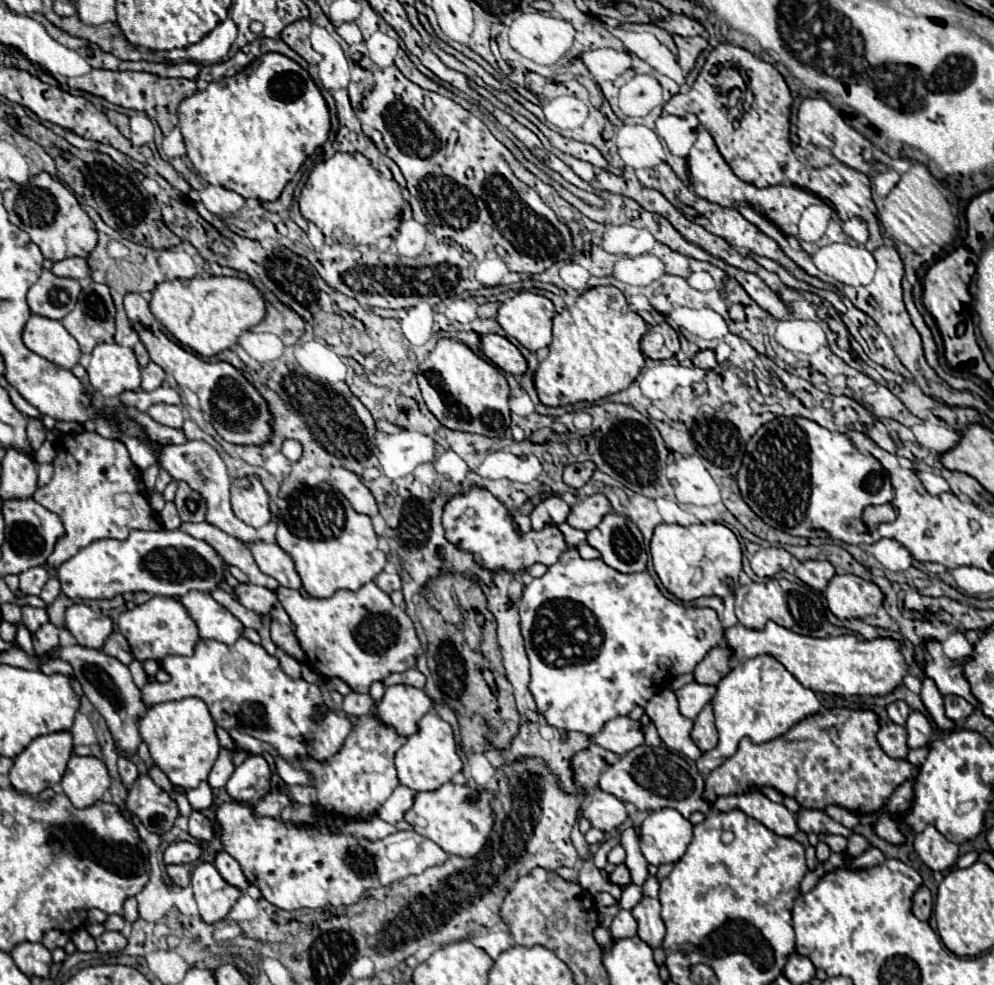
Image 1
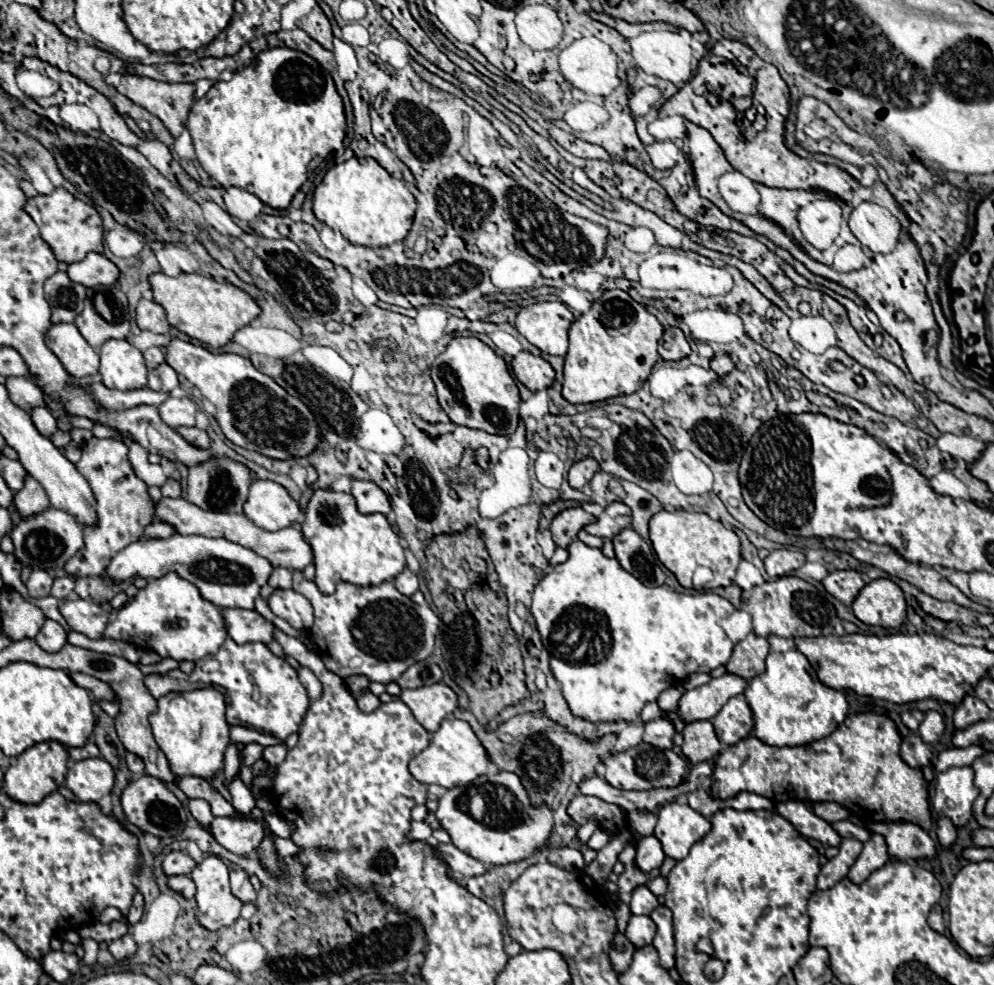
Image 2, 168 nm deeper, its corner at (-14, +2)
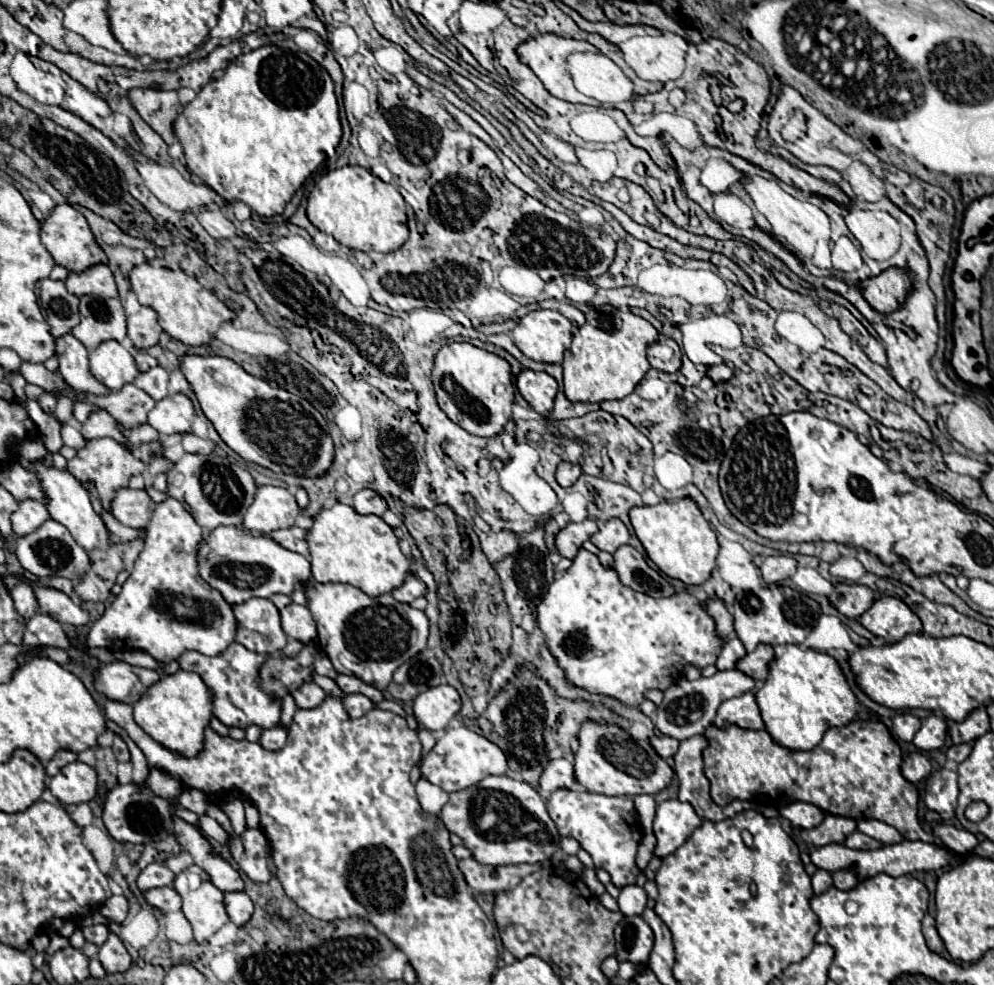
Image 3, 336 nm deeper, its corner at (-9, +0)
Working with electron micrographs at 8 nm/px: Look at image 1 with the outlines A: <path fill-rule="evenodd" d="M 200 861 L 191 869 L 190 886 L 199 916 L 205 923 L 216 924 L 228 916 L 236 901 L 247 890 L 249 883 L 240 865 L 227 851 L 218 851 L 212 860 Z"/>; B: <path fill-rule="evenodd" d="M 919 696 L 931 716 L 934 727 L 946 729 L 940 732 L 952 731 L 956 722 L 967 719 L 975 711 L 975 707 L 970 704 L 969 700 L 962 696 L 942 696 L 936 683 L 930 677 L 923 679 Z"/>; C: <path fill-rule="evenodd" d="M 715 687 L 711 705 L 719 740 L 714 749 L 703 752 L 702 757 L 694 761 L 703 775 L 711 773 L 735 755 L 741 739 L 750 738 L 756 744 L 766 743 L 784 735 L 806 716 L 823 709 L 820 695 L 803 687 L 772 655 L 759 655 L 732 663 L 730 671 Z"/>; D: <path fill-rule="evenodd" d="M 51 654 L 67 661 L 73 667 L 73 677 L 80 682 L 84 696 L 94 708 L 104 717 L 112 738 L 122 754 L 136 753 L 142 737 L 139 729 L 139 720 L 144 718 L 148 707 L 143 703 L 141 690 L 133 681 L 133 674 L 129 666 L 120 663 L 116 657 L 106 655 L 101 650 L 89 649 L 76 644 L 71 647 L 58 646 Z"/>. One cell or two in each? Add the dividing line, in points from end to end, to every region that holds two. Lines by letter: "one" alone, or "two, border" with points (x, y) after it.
A: two, border (212, 860), (212, 864), (217, 872), (227, 882), (244, 890)
B: two, border (943, 696), (944, 713), (955, 722)
C: one
D: one

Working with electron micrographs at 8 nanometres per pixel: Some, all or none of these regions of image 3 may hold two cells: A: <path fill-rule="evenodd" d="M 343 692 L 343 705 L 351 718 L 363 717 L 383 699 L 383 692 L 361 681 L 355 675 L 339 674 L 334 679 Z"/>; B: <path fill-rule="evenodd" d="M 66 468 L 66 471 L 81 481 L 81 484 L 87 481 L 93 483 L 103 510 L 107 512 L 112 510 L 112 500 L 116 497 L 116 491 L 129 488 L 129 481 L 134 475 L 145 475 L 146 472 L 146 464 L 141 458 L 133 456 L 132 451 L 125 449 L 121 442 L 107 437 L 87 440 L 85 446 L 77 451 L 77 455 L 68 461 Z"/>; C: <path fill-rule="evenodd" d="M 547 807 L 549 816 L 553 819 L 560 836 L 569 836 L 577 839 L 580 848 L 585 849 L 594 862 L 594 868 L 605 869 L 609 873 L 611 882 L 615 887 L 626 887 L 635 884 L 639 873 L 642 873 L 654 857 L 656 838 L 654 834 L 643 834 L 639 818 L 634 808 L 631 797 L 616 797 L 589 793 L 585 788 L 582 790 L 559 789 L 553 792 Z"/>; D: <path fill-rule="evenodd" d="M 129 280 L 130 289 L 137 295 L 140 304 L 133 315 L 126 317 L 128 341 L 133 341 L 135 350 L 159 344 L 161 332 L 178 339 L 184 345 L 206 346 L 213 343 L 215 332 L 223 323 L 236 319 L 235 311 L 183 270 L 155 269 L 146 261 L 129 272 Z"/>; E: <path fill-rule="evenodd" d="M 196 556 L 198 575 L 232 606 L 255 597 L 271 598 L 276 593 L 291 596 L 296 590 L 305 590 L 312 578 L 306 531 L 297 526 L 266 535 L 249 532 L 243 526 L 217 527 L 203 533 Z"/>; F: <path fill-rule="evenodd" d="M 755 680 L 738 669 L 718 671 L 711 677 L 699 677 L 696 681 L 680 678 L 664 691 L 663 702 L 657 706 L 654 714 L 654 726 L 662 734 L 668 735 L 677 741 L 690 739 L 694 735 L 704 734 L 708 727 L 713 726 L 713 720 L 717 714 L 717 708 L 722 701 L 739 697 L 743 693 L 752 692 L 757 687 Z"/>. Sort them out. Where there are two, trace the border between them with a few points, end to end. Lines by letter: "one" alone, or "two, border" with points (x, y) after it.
A: two, border (345, 695), (354, 692), (362, 693), (376, 703)
B: one
C: two, border (643, 834), (637, 845), (635, 855), (636, 866), (642, 870)
D: two, border (140, 306), (150, 306), (156, 312), (156, 320), (163, 331)
E: two, border (264, 535), (272, 538), (289, 550), (302, 554), (308, 559)
F: one

